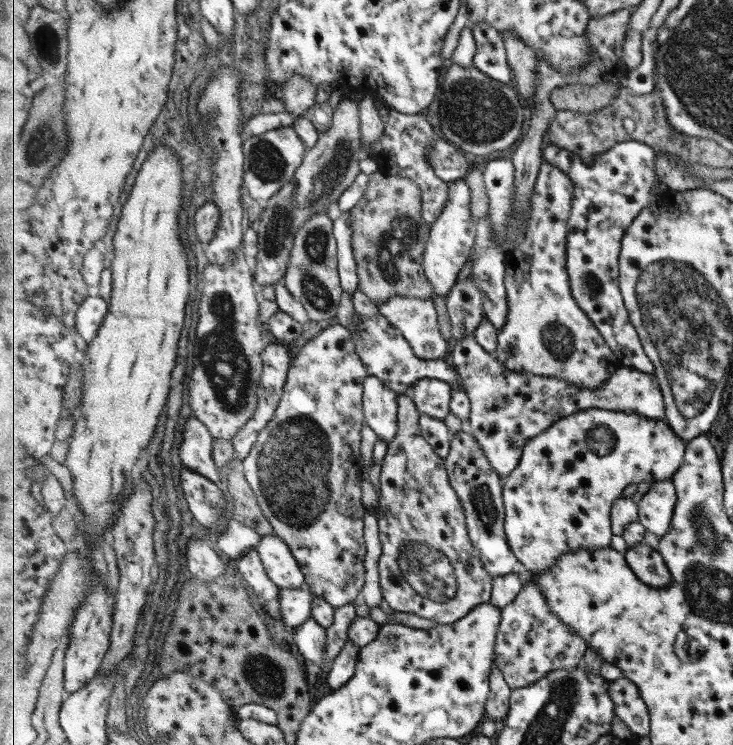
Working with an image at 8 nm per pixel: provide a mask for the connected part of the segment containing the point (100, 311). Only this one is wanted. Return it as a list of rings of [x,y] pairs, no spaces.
[[[87,297],[81,303],[76,314],[75,328],[85,342],[90,343],[95,340],[109,311],[109,303],[103,297]]]

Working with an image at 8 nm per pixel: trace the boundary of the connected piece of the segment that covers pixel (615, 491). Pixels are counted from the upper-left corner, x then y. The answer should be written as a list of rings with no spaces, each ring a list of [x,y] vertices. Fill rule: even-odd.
[[[589,408],[581,410],[579,413],[560,419],[557,423],[550,426],[546,432],[542,432],[539,436],[532,438],[524,448],[519,466],[512,474],[505,479],[504,484],[504,504],[506,505],[507,519],[504,522],[506,533],[510,540],[511,548],[518,556],[520,562],[525,565],[530,574],[544,573],[550,571],[557,566],[558,560],[569,551],[596,551],[611,546],[611,538],[613,538],[613,508],[617,499],[621,498],[623,490],[629,484],[639,483],[657,483],[665,480],[672,480],[677,475],[679,468],[686,463],[686,450],[688,443],[681,440],[677,432],[670,427],[663,419],[650,419],[637,412],[611,411],[601,408]]]

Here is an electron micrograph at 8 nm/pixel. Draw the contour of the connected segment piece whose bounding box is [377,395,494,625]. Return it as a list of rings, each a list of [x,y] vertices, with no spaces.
[[[399,395],[398,397],[398,435],[388,444],[385,456],[383,457],[380,473],[380,508],[377,517],[380,520],[380,539],[382,540],[383,554],[381,555],[380,566],[380,585],[384,596],[385,604],[389,609],[399,612],[409,612],[418,614],[422,618],[435,620],[439,625],[454,624],[470,614],[475,607],[492,600],[492,590],[494,587],[494,577],[487,572],[480,550],[473,544],[470,537],[470,529],[466,521],[466,511],[460,496],[450,481],[450,474],[446,467],[446,459],[439,456],[434,451],[434,447],[428,445],[427,440],[420,431],[421,415],[414,399],[409,396]]]

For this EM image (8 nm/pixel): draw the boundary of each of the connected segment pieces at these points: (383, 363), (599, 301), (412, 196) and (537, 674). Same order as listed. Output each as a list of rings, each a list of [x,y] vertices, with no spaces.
[[[355,314],[356,325],[349,325],[354,335],[355,345],[358,346],[359,357],[366,364],[370,376],[378,377],[396,393],[403,393],[414,384],[425,378],[435,378],[446,381],[452,388],[465,388],[463,380],[450,360],[424,360],[415,355],[411,344],[398,328],[395,328],[388,318],[381,314],[373,317]]]
[[[631,140],[620,143],[603,154],[598,154],[593,161],[585,161],[577,152],[571,152],[556,145],[545,148],[544,161],[554,164],[574,181],[574,206],[569,220],[569,248],[567,270],[570,272],[570,283],[573,288],[574,299],[581,305],[590,319],[597,324],[599,332],[606,337],[607,343],[615,352],[617,361],[624,367],[631,367],[645,372],[656,374],[655,364],[646,354],[638,329],[635,328],[627,310],[622,288],[620,287],[620,255],[622,254],[622,240],[638,214],[655,199],[654,186],[659,182],[656,170],[656,150],[650,145]]]
[[[383,172],[370,174],[368,187],[363,198],[350,210],[350,220],[355,236],[353,246],[360,283],[358,290],[363,292],[376,305],[385,302],[390,296],[404,296],[420,299],[434,298],[434,285],[426,275],[424,256],[432,229],[422,215],[422,189],[407,177],[387,175]]]
[[[527,581],[518,598],[502,609],[494,662],[502,670],[509,686],[515,690],[535,684],[558,668],[577,668],[588,647],[586,640],[578,632],[565,625],[550,610],[549,600],[542,588]]]

